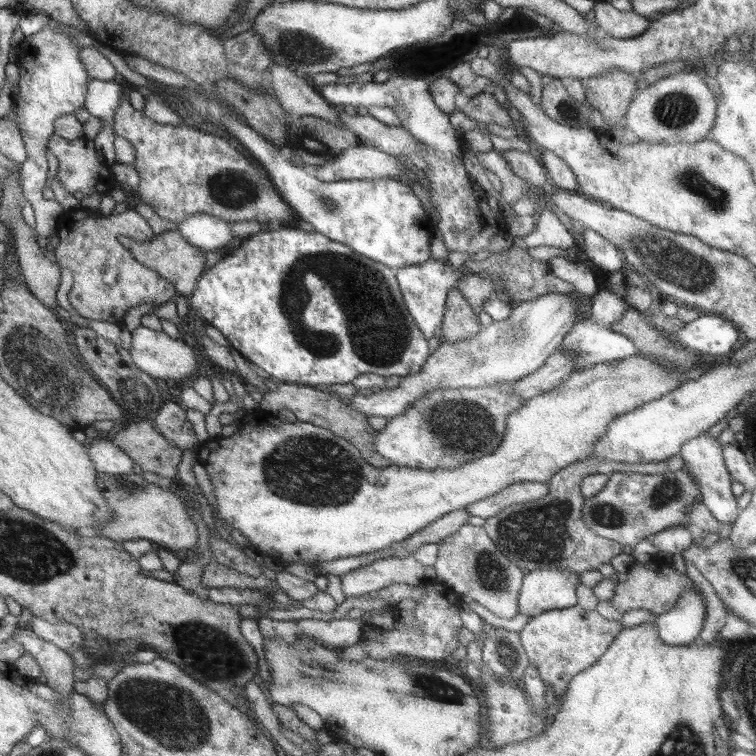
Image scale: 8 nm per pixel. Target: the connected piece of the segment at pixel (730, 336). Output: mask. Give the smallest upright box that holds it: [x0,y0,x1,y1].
[670,314,742,359]

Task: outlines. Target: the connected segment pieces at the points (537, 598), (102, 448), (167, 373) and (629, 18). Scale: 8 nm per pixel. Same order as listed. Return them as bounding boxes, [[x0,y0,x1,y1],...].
[[518,569,580,618],[88,438,134,476],[129,325,199,381],[594,1,649,38]]

